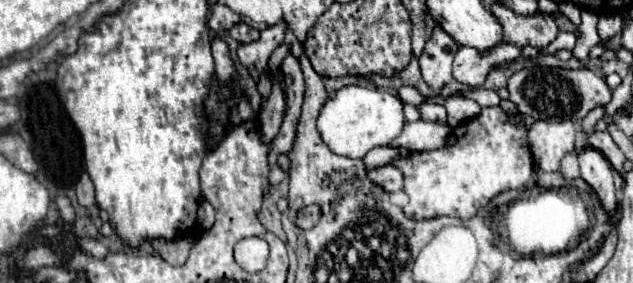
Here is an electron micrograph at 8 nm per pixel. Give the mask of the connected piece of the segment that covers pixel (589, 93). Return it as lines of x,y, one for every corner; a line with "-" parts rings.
530,67
516,71
508,81
508,101
516,103
520,113
536,121
582,121
594,107
604,107
612,99
612,89
590,69

